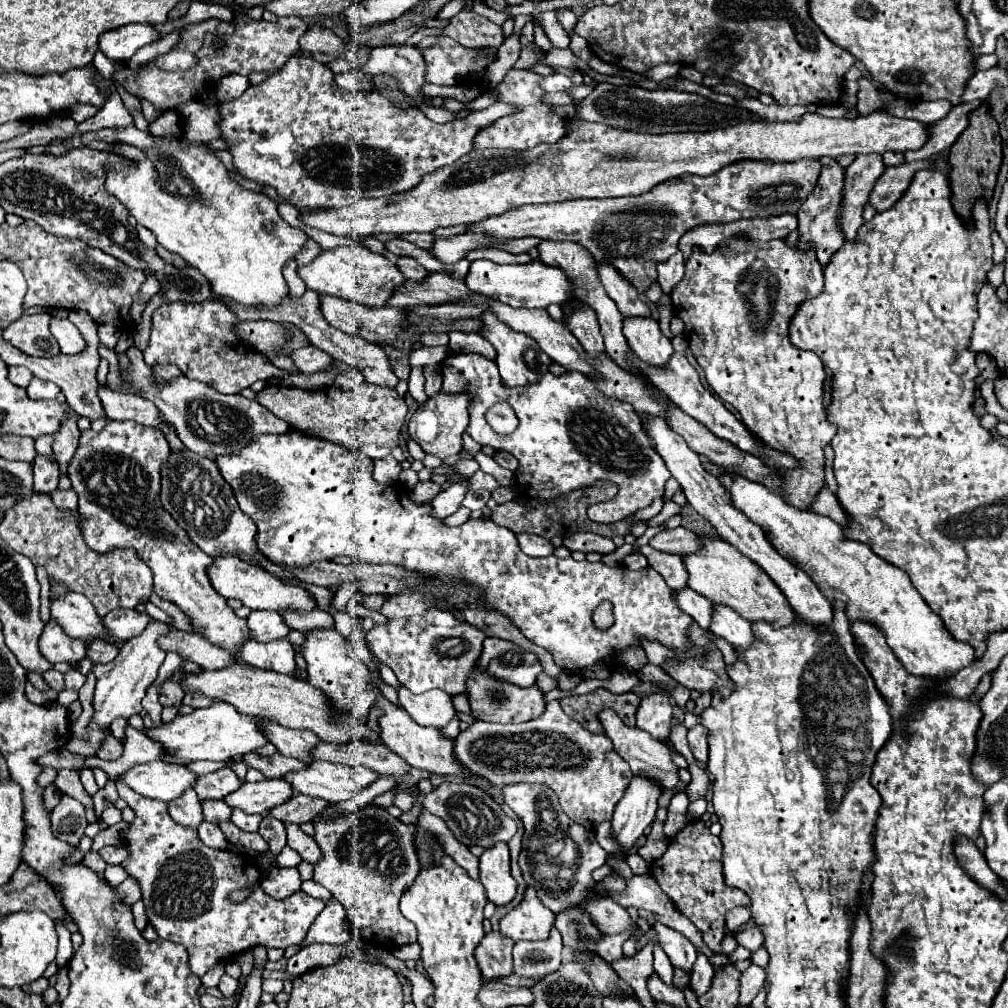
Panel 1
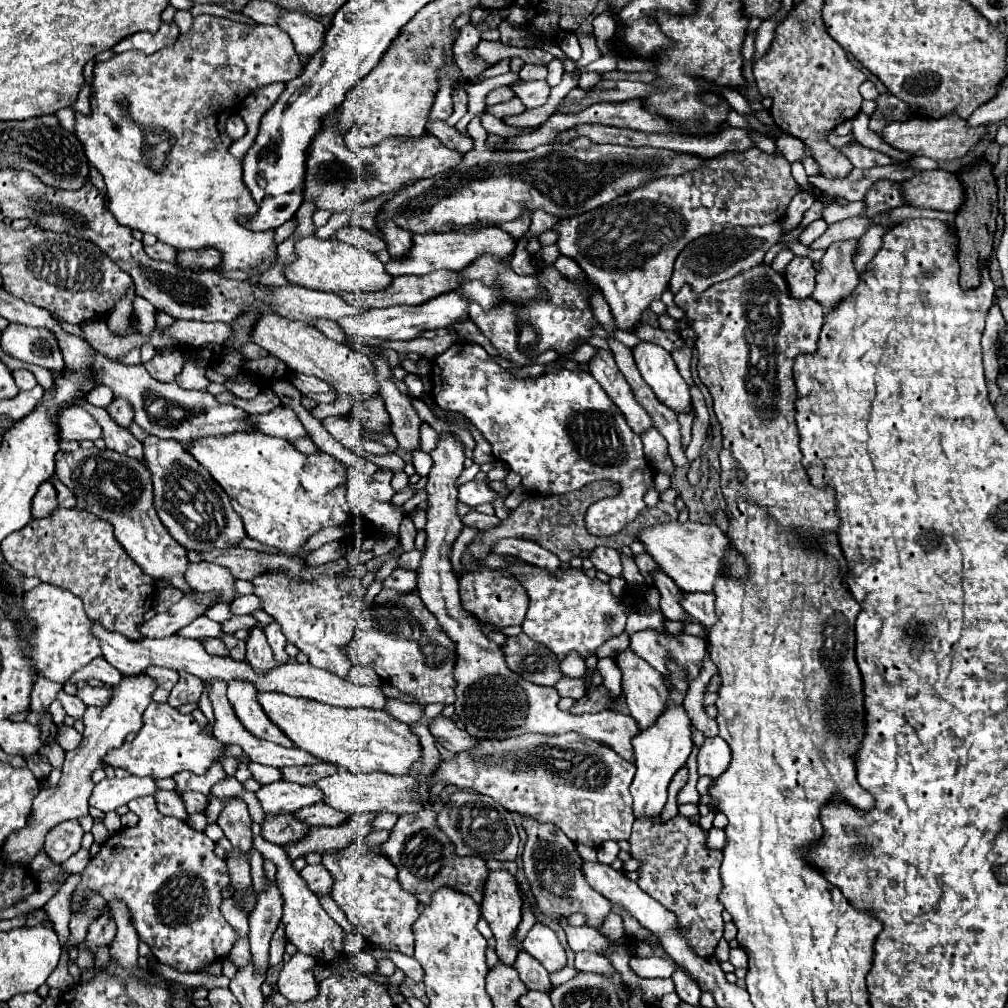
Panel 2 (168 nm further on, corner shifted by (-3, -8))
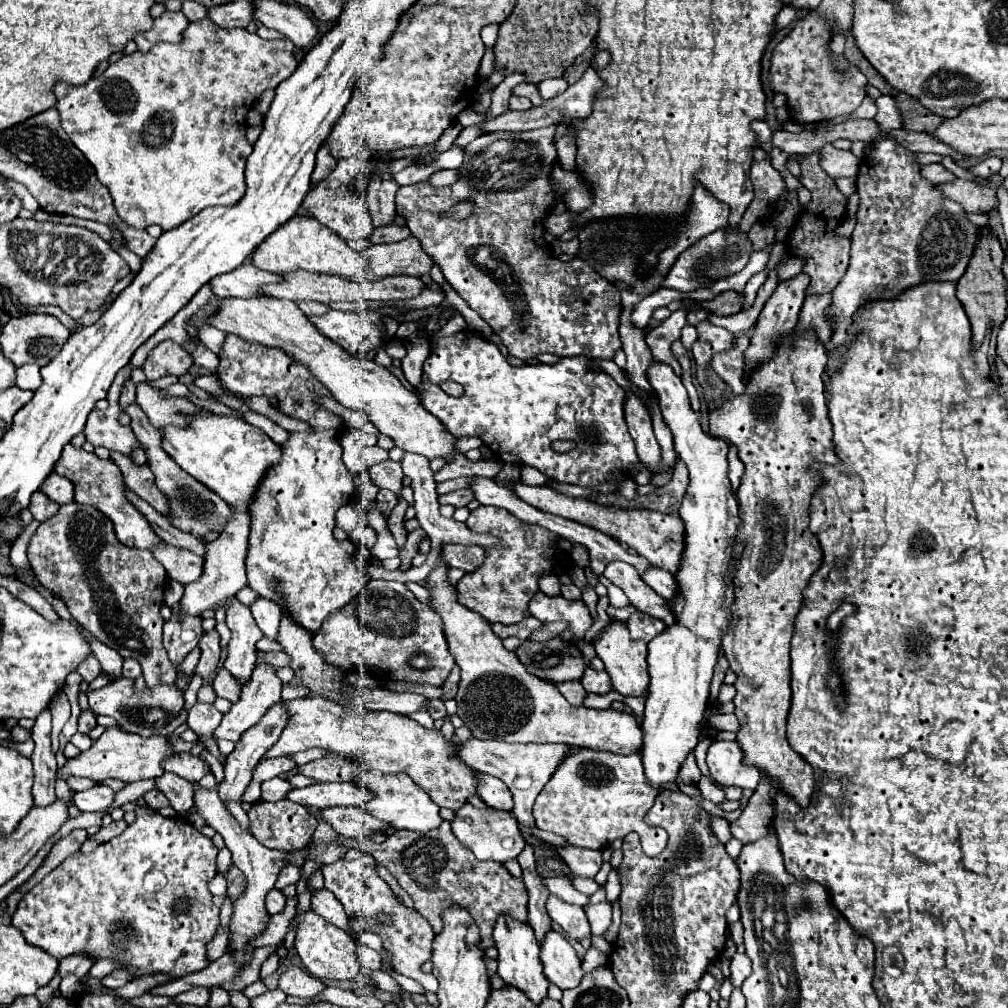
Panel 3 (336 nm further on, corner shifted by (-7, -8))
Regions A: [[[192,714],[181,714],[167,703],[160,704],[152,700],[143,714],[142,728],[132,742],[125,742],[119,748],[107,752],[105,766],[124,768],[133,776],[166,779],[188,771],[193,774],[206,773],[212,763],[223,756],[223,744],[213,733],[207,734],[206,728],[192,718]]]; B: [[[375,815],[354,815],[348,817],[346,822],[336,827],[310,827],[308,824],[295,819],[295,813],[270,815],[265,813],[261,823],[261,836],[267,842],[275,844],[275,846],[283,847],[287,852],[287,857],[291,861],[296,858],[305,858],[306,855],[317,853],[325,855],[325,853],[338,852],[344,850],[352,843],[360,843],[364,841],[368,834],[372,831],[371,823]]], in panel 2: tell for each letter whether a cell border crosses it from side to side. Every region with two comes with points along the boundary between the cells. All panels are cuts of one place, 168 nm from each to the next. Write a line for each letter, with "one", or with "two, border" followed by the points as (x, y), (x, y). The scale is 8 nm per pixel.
A: one
B: two, border (312, 828), (302, 839), (292, 844), (286, 844), (283, 847)

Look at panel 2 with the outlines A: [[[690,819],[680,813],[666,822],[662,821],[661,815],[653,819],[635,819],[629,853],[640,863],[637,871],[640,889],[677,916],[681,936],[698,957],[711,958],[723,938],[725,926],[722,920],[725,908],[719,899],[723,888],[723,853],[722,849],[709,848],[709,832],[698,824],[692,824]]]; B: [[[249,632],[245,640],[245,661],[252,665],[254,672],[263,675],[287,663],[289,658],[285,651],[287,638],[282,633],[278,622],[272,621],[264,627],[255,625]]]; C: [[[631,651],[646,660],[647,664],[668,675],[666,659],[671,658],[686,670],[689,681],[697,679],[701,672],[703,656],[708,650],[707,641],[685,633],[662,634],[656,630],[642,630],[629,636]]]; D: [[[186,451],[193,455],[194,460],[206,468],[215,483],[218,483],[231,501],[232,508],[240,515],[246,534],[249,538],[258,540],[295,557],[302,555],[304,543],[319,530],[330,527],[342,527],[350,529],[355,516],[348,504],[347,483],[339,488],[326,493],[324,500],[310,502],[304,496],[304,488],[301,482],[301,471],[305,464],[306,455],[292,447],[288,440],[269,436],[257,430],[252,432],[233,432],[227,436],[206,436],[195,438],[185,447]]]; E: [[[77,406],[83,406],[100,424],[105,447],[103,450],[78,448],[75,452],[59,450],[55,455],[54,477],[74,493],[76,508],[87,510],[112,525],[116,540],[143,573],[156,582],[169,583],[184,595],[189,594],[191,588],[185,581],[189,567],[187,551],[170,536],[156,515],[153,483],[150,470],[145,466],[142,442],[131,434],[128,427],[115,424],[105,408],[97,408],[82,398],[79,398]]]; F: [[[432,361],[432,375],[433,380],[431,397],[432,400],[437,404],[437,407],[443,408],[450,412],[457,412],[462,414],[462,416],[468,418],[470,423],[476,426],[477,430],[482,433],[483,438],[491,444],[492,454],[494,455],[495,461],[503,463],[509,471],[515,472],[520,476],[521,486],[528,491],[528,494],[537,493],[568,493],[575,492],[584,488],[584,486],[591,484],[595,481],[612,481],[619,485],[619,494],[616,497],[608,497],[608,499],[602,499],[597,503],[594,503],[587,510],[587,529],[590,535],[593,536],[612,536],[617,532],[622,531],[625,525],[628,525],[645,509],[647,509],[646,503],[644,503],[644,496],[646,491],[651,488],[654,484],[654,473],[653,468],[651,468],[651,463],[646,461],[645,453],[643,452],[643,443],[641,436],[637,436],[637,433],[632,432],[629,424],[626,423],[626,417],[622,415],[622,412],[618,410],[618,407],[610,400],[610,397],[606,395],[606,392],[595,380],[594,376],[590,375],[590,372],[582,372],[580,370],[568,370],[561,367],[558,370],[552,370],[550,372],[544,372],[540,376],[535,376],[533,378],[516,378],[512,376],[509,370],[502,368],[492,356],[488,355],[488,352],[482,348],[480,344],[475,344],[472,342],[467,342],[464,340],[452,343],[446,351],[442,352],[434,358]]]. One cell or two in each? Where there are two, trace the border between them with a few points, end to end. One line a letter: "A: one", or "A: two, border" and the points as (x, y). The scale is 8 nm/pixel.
A: one
B: two, border (263, 627), (262, 630), (267, 644), (273, 653), (273, 657), (280, 665)
C: one
D: one
E: two, border (104, 447), (135, 457), (144, 464)
F: one

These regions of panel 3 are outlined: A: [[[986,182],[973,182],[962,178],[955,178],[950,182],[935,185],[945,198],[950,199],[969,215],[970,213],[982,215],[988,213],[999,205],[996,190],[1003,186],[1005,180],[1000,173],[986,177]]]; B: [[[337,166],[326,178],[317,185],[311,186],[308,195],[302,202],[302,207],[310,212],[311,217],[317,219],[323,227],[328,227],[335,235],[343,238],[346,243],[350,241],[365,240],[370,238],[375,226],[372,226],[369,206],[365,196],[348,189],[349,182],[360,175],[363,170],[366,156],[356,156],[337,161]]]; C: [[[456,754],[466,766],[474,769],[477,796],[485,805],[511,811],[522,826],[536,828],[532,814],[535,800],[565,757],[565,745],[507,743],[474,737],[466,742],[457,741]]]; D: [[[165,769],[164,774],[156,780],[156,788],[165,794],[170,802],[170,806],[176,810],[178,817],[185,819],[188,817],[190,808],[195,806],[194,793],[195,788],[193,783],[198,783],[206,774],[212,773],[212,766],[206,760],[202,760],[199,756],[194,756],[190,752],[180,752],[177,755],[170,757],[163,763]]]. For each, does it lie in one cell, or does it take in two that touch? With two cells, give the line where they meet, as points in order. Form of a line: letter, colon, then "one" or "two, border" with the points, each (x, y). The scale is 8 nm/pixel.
A: one
B: one
C: two, border (474, 770), (477, 769), (495, 776), (504, 784), (512, 797), (513, 805), (511, 811)
D: two, border (164, 771), (173, 772), (192, 783)

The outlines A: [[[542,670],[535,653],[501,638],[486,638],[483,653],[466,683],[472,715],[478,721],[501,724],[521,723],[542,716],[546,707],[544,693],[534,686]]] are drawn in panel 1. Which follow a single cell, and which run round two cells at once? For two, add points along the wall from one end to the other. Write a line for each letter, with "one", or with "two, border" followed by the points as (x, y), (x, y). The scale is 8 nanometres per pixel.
A: two, border (476, 668), (504, 682), (522, 687), (533, 685)

